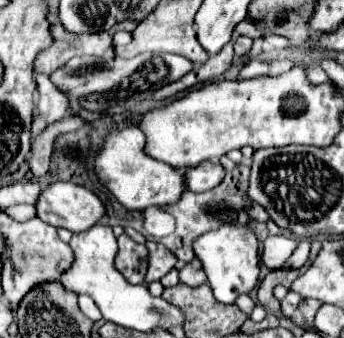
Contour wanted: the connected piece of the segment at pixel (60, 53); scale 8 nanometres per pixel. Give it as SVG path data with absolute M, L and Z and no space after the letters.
M64 26L52 28L54 46L40 52L36 58L36 72L50 76L58 66L66 64L74 56L100 56L112 58L112 32L96 32L96 34L68 34Z

